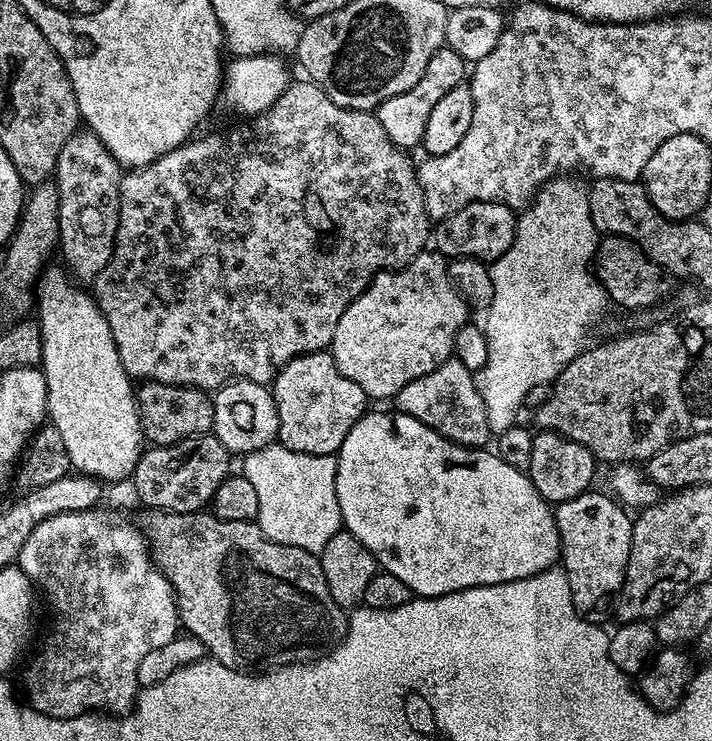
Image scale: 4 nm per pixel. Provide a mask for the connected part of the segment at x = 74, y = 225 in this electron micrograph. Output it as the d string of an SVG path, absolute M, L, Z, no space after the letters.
M90 130L77 131L66 142L66 146L62 146L62 150L58 154L58 162L54 173L54 183L58 190L58 216L60 218L60 238L58 241L58 252L64 255L62 261L63 267L70 273L71 279L76 282L84 282L80 280L95 281L98 274L102 274L102 270L106 266L106 262L110 262L112 251L114 250L114 242L116 241L116 231L118 230L118 214L120 213L120 177L122 175L122 166L110 154L110 150L106 150L106 146L96 135Z

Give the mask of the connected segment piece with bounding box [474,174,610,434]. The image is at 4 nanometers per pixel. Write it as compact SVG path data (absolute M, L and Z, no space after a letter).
M561 174L548 181L535 193L534 199L530 206L525 207L519 213L516 221L516 237L510 246L510 250L506 250L506 254L502 254L502 258L491 261L490 271L492 281L494 282L494 298L488 303L486 315L488 317L482 320L484 329L484 337L488 340L488 361L486 366L482 366L474 374L476 380L476 392L480 395L480 400L484 403L484 412L488 415L488 424L493 428L493 433L498 434L502 430L510 430L512 425L517 423L519 412L524 408L524 399L526 393L539 383L551 384L555 380L556 375L575 358L577 354L583 352L586 347L584 335L588 332L588 327L592 324L592 319L595 316L603 314L607 308L610 308L610 301L606 290L596 281L593 264L596 254L596 246L598 243L598 233L594 222L590 218L590 202L588 201L587 187L582 183L579 184L576 180L571 180L571 175Z

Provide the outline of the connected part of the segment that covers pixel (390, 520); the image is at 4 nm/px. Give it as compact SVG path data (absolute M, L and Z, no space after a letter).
M399 410L391 411L369 411L346 434L346 442L342 442L336 456L336 493L343 527L350 534L354 534L354 538L358 538L358 542L362 542L366 550L374 554L377 565L383 571L394 574L394 578L402 578L402 582L406 582L411 592L423 598L445 596L467 588L481 588L487 584L505 584L511 580L530 578L545 572L560 560L560 535L553 505L544 500L542 494L538 494L538 490L534 490L528 475L514 470L514 466L506 466L506 462L502 462L502 458L497 456L495 451L483 452L480 446L455 444L453 440L439 436L430 426L418 422L418 418Z

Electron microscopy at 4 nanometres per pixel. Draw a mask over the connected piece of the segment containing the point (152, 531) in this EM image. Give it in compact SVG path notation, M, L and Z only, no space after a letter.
M211 511L147 513L143 527L146 539L154 549L154 563L170 582L176 596L176 610L187 635L204 643L211 659L237 670L271 670L297 663L300 652L319 644L332 646L339 641L346 627L345 609L339 608L326 590L322 566L317 553L298 546L286 546L266 538L259 523L226 522Z

